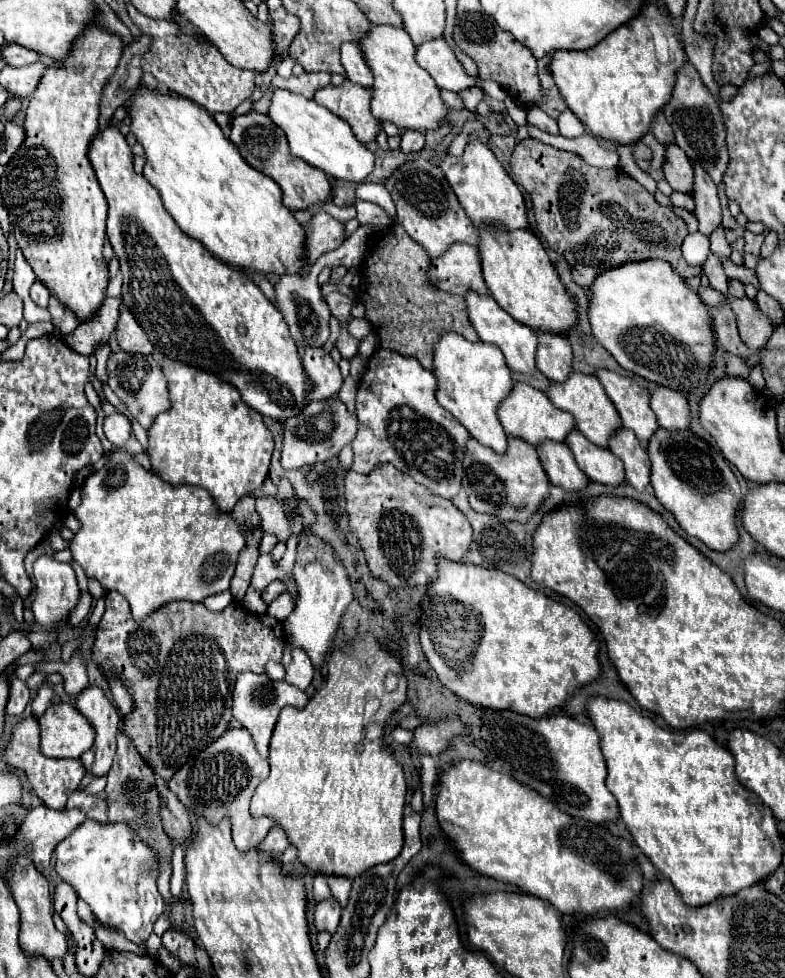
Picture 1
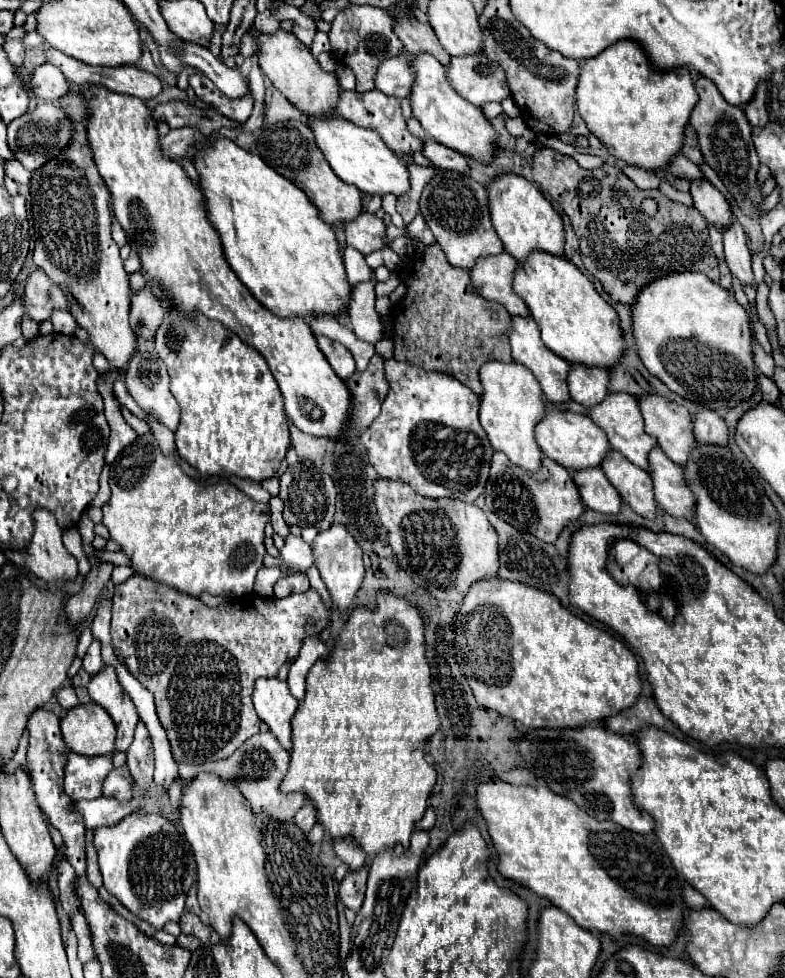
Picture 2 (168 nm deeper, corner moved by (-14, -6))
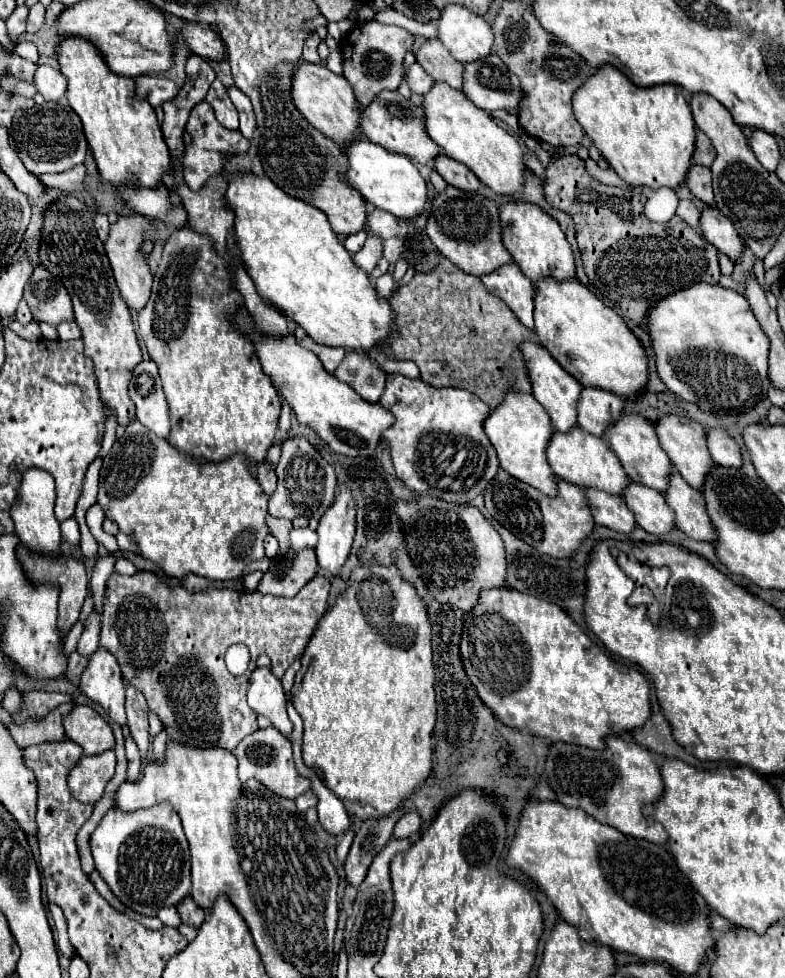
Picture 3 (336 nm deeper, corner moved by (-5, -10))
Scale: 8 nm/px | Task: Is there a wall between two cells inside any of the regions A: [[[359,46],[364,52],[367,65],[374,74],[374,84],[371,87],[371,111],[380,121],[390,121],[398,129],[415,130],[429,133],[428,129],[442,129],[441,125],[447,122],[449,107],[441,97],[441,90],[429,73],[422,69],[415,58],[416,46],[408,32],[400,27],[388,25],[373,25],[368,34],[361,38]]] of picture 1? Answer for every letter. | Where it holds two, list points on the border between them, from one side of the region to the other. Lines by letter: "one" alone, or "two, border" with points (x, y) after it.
A: one

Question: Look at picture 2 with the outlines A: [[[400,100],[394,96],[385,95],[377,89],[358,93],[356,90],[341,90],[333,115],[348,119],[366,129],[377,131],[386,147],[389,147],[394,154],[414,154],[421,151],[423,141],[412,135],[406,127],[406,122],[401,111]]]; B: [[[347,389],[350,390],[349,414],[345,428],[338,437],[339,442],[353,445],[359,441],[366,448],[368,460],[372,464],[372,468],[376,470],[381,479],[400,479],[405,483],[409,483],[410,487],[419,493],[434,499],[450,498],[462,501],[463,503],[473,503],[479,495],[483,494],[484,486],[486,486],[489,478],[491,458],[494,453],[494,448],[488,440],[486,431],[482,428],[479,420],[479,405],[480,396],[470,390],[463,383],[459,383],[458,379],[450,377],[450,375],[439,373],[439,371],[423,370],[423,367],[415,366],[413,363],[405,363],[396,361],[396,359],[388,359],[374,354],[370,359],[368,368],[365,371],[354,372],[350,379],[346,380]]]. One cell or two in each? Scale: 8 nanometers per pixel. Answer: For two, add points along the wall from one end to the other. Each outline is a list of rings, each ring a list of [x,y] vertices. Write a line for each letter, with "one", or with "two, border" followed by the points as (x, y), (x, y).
A: one
B: two, border (385, 360), (383, 370), (388, 383), (387, 392), (376, 418), (358, 440)

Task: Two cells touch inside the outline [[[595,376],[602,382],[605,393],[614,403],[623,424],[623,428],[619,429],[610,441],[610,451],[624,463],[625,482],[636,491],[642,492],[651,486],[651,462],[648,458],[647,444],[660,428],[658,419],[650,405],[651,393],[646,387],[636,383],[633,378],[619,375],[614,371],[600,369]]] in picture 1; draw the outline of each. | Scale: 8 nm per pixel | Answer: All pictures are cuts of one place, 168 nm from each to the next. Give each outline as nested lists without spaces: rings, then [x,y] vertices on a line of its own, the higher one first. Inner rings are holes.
[[[600,369],[595,376],[602,382],[605,393],[618,410],[623,428],[632,430],[641,443],[648,444],[660,428],[650,405],[650,391],[633,378],[607,369]]]
[[[619,429],[613,435],[609,448],[624,463],[627,484],[641,492],[651,486],[651,462],[647,444],[641,443],[632,430]]]

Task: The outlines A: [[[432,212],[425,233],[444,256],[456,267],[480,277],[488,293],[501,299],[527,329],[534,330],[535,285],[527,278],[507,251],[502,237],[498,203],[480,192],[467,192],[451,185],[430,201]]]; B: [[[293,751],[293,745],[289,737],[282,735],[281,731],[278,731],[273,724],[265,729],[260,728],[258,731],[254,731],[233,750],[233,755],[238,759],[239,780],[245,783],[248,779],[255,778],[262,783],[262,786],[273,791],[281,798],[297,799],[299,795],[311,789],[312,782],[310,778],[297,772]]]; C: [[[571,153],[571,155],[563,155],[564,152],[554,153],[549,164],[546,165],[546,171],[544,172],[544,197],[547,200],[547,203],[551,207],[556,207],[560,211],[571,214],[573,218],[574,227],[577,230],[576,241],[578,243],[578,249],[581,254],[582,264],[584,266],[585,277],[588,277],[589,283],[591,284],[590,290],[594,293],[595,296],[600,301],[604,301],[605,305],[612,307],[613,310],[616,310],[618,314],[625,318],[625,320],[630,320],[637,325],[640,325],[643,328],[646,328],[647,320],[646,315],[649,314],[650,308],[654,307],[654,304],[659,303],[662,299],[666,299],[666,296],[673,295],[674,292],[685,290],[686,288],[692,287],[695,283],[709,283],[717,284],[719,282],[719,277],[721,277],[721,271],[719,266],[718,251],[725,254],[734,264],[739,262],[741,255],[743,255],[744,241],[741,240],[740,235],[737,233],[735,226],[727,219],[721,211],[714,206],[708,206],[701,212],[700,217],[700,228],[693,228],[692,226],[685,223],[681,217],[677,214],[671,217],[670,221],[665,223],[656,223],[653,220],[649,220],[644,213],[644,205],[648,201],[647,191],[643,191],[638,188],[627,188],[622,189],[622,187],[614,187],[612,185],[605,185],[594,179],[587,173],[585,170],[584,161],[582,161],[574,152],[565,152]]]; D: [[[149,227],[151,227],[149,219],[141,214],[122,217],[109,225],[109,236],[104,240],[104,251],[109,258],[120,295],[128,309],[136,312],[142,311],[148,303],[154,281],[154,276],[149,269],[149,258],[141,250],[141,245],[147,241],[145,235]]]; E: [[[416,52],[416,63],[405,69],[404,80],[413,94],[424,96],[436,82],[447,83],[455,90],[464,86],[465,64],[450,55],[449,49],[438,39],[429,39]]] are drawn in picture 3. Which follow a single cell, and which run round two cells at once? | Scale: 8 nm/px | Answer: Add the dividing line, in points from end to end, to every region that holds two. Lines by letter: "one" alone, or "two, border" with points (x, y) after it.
A: two, border (512, 262), (499, 266), (480, 277)
B: one
C: two, border (699, 229), (708, 240), (718, 250)
D: one
E: two, border (416, 63), (426, 71), (436, 81)

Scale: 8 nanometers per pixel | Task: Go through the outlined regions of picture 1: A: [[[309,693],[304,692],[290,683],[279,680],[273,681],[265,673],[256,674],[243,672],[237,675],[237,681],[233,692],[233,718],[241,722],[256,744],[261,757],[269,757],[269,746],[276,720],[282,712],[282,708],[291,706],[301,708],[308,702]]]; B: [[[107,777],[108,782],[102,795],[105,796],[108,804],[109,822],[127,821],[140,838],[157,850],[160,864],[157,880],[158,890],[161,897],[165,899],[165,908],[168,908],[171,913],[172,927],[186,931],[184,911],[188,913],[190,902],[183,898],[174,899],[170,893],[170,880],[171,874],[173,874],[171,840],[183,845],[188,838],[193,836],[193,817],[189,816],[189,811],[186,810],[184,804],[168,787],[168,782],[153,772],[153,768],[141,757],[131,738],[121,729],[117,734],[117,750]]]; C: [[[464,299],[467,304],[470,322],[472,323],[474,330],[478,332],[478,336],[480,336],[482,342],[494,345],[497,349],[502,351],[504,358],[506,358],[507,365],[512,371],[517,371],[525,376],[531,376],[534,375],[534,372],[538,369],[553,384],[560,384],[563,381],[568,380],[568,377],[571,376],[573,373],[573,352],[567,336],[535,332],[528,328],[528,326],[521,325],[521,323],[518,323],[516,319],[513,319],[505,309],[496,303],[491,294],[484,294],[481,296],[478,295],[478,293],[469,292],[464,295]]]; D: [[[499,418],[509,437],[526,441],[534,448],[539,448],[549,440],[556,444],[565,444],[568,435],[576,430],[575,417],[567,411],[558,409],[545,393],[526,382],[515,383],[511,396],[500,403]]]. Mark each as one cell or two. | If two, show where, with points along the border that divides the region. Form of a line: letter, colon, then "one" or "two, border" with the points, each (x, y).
A: one
B: two, border (153, 772), (153, 784), (159, 796), (159, 817), (163, 830), (171, 839)
C: two, border (536, 332), (538, 344), (535, 353), (535, 366), (537, 368)
D: one

